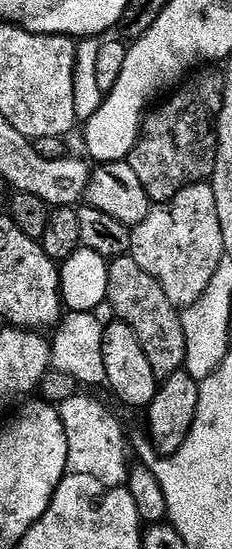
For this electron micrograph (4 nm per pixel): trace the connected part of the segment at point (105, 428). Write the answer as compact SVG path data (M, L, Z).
M85 393L73 395L58 408L69 441L67 472L96 477L105 487L125 486L129 479L130 462L126 457L126 437L119 419L102 402Z

